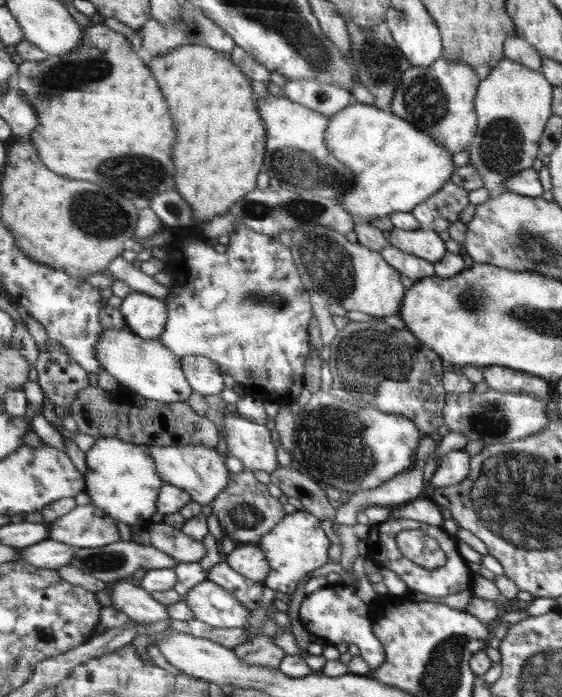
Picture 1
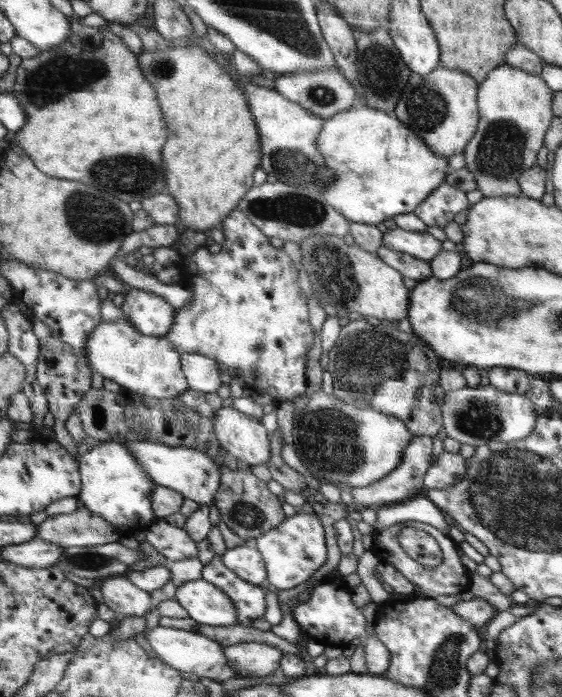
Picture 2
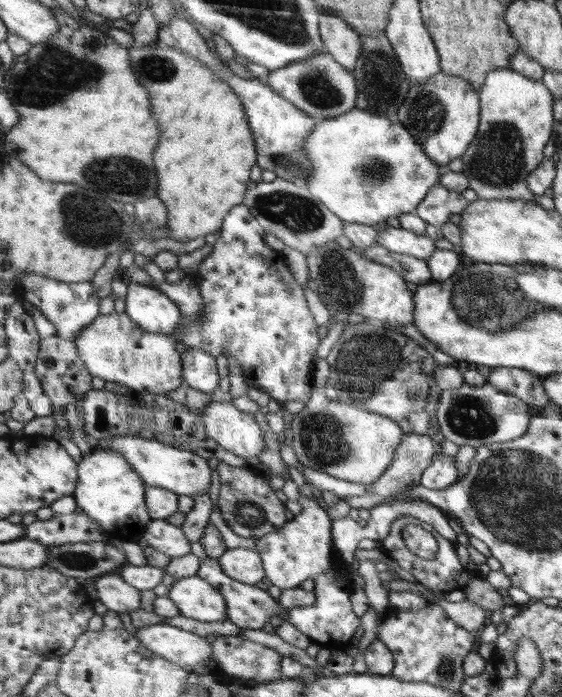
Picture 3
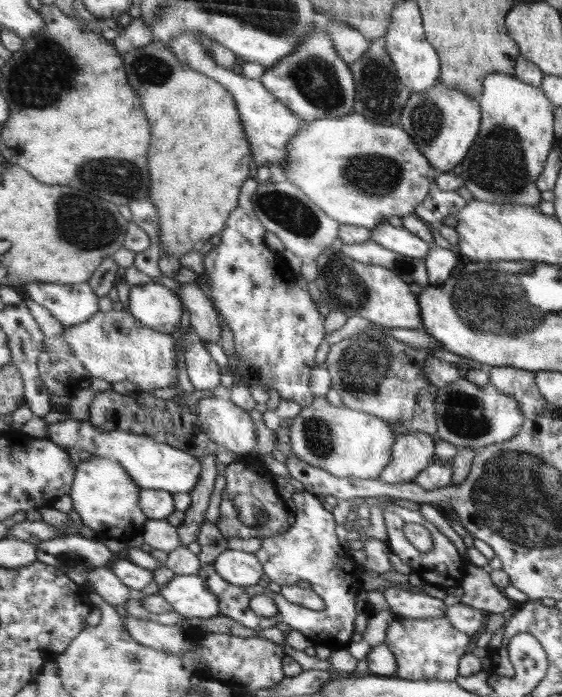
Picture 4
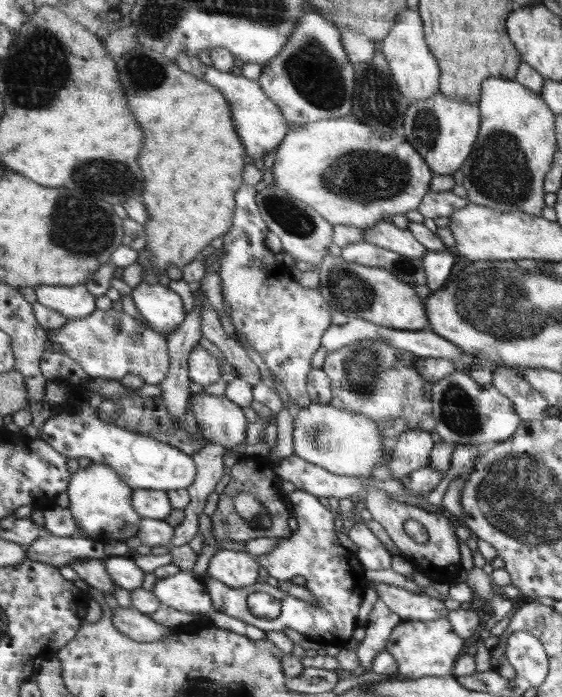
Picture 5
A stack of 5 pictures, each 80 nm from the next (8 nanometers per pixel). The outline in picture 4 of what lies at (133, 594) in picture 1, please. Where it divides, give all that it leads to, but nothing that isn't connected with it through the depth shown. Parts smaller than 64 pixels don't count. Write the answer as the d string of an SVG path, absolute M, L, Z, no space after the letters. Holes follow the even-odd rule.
M110 566L91 568L87 572L86 580L87 584L95 588L95 593L114 608L126 606L131 589L122 584L122 581L111 571Z

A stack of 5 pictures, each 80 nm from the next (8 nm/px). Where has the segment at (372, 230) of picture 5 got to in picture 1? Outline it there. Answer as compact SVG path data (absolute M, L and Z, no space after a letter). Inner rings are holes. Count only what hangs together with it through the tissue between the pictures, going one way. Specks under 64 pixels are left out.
M393 227L390 235L387 235L389 245L399 247L399 250L414 254L432 264L435 264L448 254L448 250L437 231L424 229L402 230Z

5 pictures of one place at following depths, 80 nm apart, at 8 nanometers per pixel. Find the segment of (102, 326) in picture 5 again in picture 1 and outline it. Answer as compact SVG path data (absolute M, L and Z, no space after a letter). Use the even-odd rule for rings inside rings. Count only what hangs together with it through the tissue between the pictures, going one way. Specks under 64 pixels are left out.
M125 326L120 330L104 330L94 351L98 355L101 368L114 377L118 384L146 400L187 402L192 396L192 388L181 367L181 358L172 354L159 339L140 338Z

